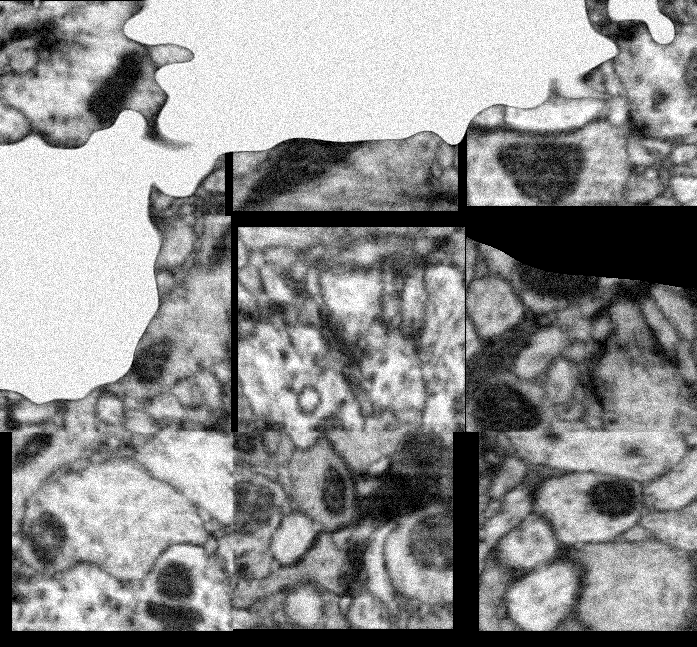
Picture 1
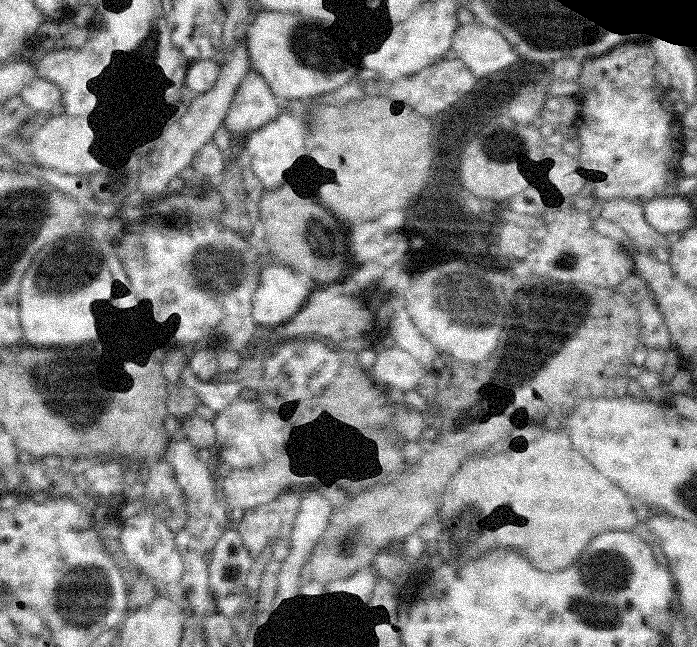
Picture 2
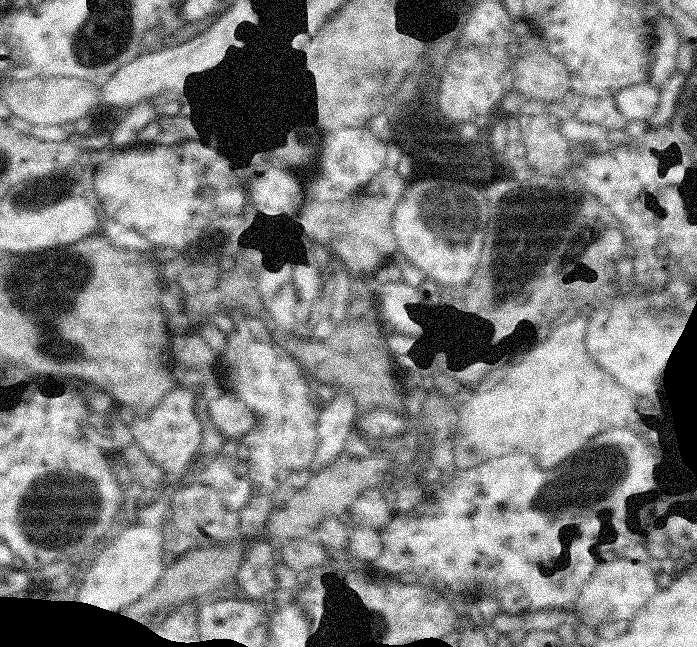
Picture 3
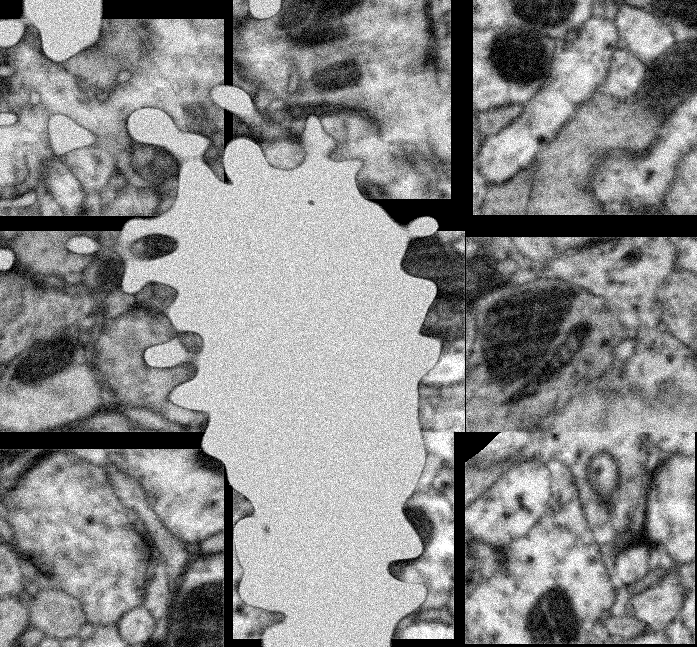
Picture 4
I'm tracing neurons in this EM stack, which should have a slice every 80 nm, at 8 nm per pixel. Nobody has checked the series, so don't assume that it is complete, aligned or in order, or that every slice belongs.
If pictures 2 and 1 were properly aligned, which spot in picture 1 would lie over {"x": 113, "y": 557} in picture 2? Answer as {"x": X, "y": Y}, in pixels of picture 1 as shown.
{"x": 358, "y": 397}

